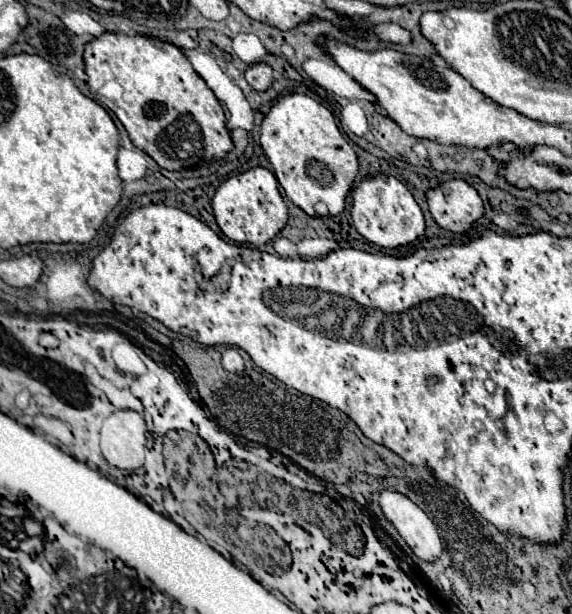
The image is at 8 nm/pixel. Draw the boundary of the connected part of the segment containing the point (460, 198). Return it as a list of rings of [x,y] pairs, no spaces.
[[[461,178],[441,180],[425,196],[431,216],[445,230],[461,234],[483,216],[483,202],[477,190]]]

